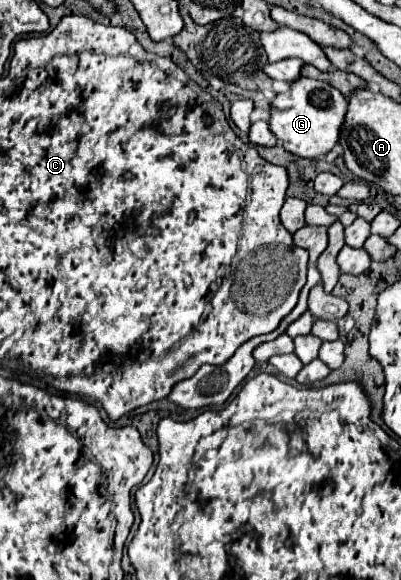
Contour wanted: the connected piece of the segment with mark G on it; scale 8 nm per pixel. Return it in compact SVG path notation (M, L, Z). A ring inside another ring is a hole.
M299 77L295 79L295 83L289 85L289 91L277 93L271 101L269 129L279 141L283 141L285 151L305 159L315 159L319 155L327 155L335 147L345 111L347 99L335 87L325 81Z

